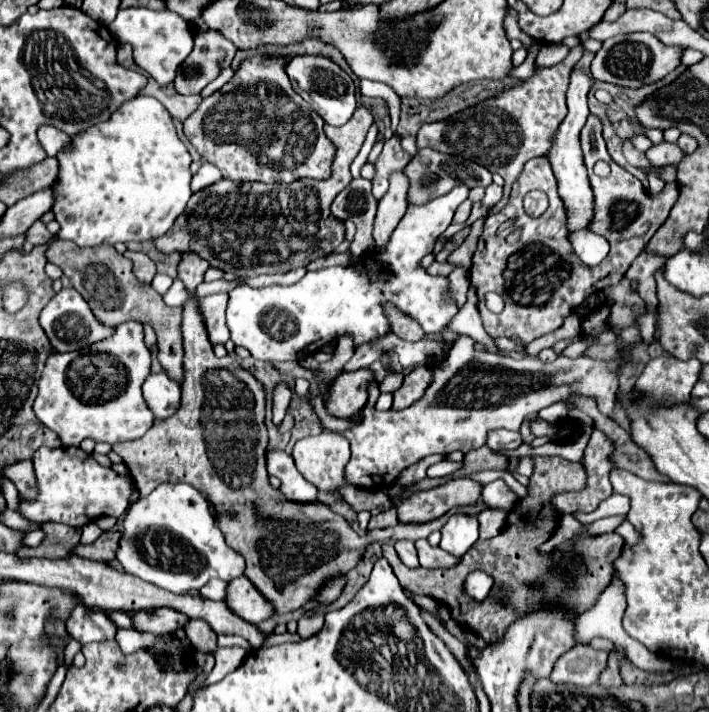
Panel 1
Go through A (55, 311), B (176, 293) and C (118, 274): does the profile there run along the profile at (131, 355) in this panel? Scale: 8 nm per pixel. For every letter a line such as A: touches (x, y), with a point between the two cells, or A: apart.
A: touches (86, 345)
B: apart
C: touches (131, 319)

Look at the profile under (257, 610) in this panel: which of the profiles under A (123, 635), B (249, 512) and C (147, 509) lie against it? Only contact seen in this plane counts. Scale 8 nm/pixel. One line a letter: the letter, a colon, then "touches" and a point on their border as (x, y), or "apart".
A: apart
B: touches (260, 593)
C: touches (234, 578)

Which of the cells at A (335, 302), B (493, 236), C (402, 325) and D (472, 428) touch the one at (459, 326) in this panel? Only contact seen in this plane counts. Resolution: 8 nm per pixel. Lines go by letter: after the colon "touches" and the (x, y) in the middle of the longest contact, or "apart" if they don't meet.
A: touches (450, 319)
B: touches (480, 315)
C: apart
D: touches (470, 336)

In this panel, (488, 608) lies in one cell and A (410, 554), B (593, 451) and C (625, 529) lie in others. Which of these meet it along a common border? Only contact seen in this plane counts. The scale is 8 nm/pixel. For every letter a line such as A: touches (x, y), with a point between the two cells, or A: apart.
A: touches (401, 560)
B: touches (570, 491)
C: touches (620, 536)

